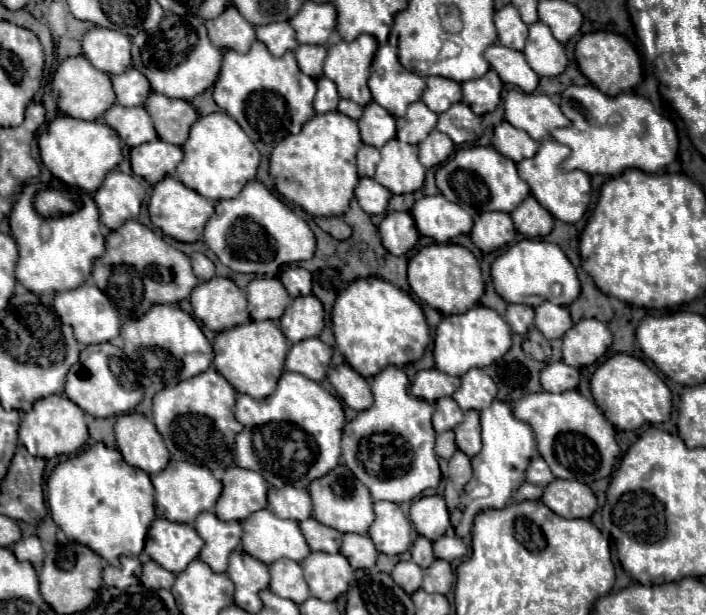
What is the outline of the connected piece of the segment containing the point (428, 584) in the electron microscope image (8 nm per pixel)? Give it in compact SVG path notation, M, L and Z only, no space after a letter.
M434 560L432 566L428 566L424 570L424 590L434 594L448 594L448 590L452 588L452 582L454 582L454 574L452 574L452 568L448 562L444 560Z

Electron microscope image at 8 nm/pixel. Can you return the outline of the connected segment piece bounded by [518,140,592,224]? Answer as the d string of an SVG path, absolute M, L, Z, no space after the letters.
M546 140L540 144L540 150L534 158L518 164L518 174L520 174L520 178L524 178L528 182L534 198L554 218L574 224L584 216L584 212L590 204L590 198L592 198L592 188L590 188L590 176L584 174L582 170L570 170L570 172L562 170L562 162L564 162L564 158L568 158L568 154L570 154L568 146L564 146L556 140Z

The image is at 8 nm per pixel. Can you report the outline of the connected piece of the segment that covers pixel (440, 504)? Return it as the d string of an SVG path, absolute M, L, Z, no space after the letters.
M422 496L410 506L410 520L414 522L420 536L428 540L436 540L444 536L450 526L448 508L442 496Z

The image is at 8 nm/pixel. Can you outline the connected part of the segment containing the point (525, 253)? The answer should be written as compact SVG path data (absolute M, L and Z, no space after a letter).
M526 238L510 246L492 264L492 282L496 292L506 302L520 302L528 306L538 306L540 302L556 302L560 306L572 304L580 294L580 282L574 266L564 256L560 246L544 242L540 238Z

